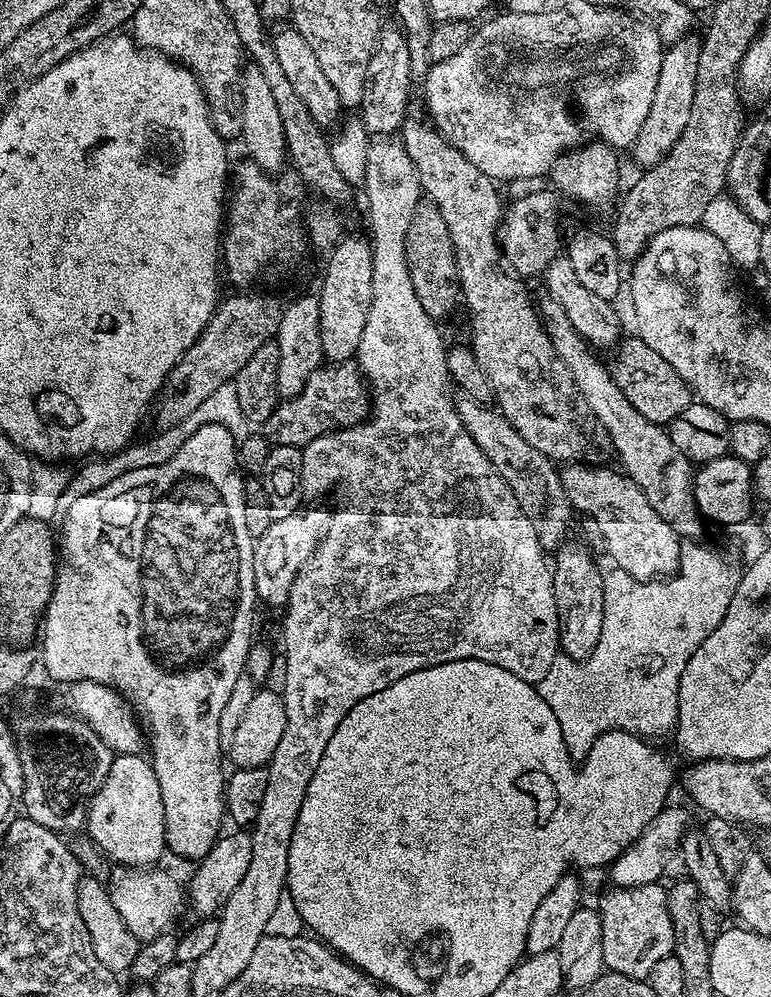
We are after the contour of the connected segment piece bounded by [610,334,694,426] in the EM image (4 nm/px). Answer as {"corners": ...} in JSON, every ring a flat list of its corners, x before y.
{"corners":[[632,334,627,340,628,337,615,349,616,361,610,364,612,379,634,406,634,410,642,414,642,418,661,426,671,425,672,420,682,414,682,410,693,404,692,389,678,374,678,370,674,370,674,366,670,366,670,362,666,362,658,350,650,350,650,346,646,346,639,335]]}

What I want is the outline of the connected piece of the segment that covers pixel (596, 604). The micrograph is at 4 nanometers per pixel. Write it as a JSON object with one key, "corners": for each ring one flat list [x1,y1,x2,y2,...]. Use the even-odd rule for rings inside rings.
{"corners":[[576,546,559,549,555,555,552,585,554,586,555,605,558,606,560,622,560,647,564,654,585,661,602,630,602,609,604,607,604,578,591,556]]}

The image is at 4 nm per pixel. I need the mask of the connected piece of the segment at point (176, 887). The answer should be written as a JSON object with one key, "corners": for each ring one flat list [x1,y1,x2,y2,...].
{"corners":[[148,866,143,870,124,870,121,876,116,876,110,883,112,901,118,914,126,922,126,926,141,942,155,940,165,935,168,928,180,916,180,911,186,908,186,892,168,872,159,872,159,867]]}

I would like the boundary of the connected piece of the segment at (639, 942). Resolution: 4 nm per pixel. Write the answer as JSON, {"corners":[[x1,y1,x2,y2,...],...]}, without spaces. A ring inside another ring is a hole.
{"corners":[[657,882,633,888,616,886,598,904,602,922,602,958,607,971,644,980,656,972,658,962,673,955,675,932,668,911,668,892,662,885]]}

